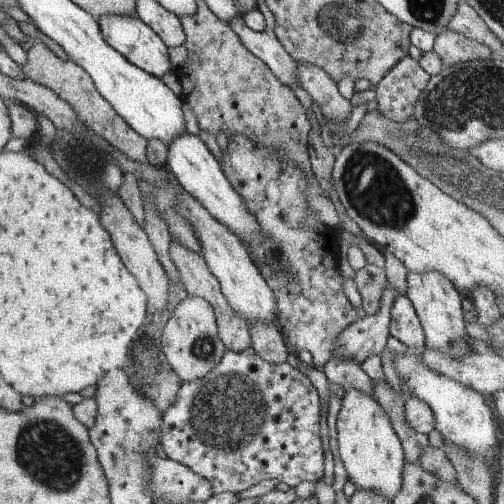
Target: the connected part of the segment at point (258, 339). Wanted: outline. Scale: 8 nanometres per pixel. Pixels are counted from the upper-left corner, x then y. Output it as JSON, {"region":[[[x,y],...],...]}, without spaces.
{"region":[[[252,323],[249,332],[251,348],[259,358],[276,365],[287,363],[290,350],[276,324]]]}

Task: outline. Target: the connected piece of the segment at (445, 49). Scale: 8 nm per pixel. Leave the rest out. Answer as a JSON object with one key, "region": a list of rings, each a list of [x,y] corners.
{"region":[[[449,29],[437,35],[433,51],[440,56],[444,67],[493,57],[492,50],[486,44],[470,40],[464,34]]]}

